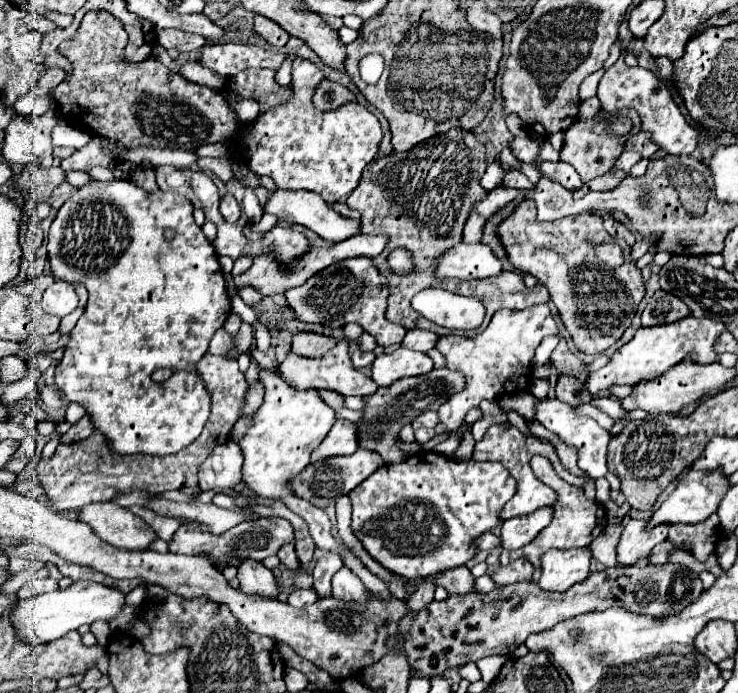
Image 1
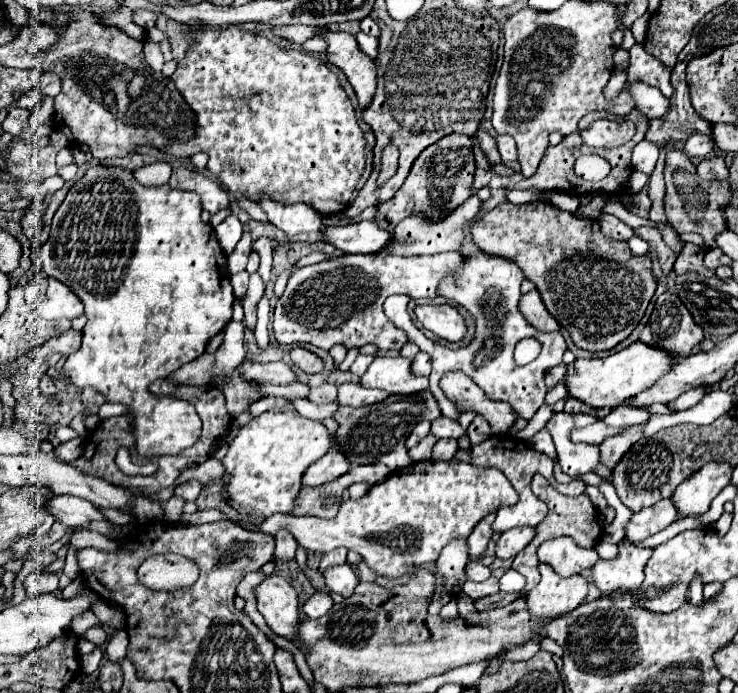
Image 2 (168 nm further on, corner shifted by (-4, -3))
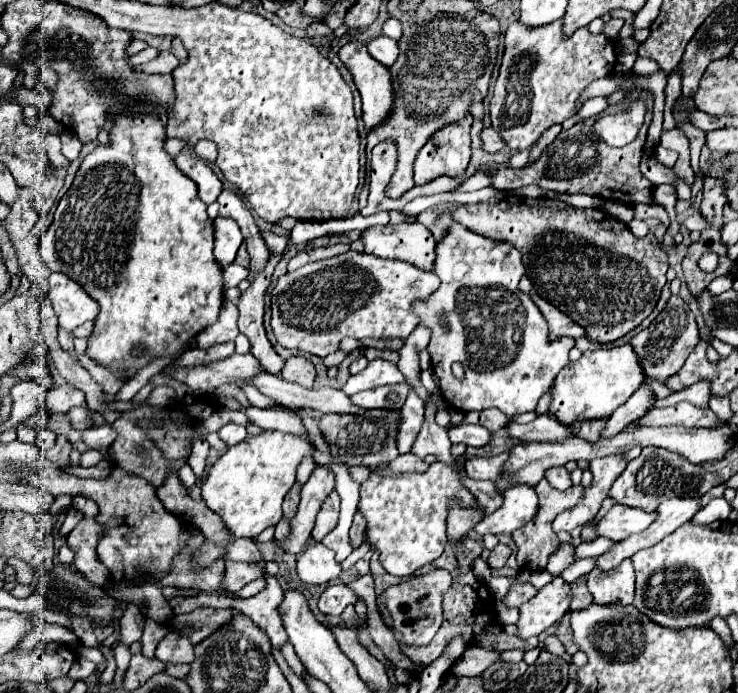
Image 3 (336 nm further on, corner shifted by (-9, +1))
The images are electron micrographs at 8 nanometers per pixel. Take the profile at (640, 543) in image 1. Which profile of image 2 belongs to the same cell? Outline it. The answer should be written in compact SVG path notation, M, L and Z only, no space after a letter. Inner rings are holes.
M619 544L619 556L615 560L597 562L593 572L593 584L601 590L601 596L615 592L637 590L643 582L643 564L651 556L651 548L635 548L633 544Z

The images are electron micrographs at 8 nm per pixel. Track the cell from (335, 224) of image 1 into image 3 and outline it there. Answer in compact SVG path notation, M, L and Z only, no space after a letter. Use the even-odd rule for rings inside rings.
M386 224L372 226L362 232L364 252L380 258L398 258L412 262L422 270L432 270L436 240L432 232L420 224Z

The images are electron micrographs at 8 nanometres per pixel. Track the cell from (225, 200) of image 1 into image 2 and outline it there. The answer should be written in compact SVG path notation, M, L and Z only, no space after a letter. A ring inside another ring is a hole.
M233 214L229 216L225 222L221 222L219 226L215 226L215 234L217 234L217 240L223 248L225 254L231 254L237 246L237 242L241 240L241 234L243 234L243 226L239 222L239 218Z

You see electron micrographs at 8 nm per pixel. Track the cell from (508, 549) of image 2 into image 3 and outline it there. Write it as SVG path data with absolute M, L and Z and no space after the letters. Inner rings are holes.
M498 544L492 552L490 552L490 558L488 558L488 566L490 568L502 568L506 564L506 560L510 558L512 554L512 548L508 544Z

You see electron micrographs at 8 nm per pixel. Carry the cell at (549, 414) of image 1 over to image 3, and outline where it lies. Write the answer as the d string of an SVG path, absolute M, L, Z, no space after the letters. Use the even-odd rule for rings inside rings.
M454 224L436 246L434 268L442 284L432 296L428 296L428 300L418 300L416 304L412 304L412 312L416 312L416 316L420 318L420 324L428 326L432 332L428 352L432 356L434 372L440 378L440 390L446 402L452 408L458 408L462 412L496 406L512 420L516 414L520 414L522 398L526 394L526 412L532 412L540 396L550 390L556 374L568 364L568 352L574 346L574 338L562 336L562 338L550 340L546 320L540 314L538 306L530 300L528 294L518 290L518 282L526 274L526 268L522 264L522 254L508 242L496 242L476 232L470 232L462 224ZM438 312L446 314L450 324L448 332L438 324L438 318L436 318ZM452 362L462 362L466 380L460 382L452 376L452 370L450 370Z

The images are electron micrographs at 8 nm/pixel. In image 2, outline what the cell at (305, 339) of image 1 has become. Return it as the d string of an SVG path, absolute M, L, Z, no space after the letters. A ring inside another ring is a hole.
M299 346L291 348L289 358L291 358L291 364L295 364L305 374L319 374L319 372L323 372L323 362L315 354L305 350L305 348L299 348Z

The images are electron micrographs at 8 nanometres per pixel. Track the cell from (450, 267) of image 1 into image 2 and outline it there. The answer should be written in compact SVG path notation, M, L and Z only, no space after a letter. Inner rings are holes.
M459 252L411 258L351 254L299 268L277 300L273 334L279 344L313 344L323 350L331 350L335 344L343 344L347 350L365 344L375 344L381 350L401 350L407 344L407 334L383 314L385 298L391 294L433 298L443 276L449 276L461 262Z

